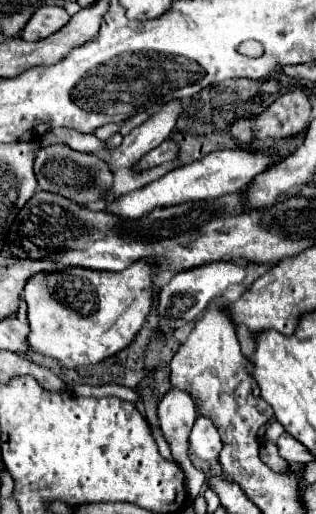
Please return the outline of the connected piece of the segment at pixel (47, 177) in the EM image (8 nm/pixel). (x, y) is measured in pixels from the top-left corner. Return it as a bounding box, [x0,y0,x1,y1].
[34,145,112,201]

